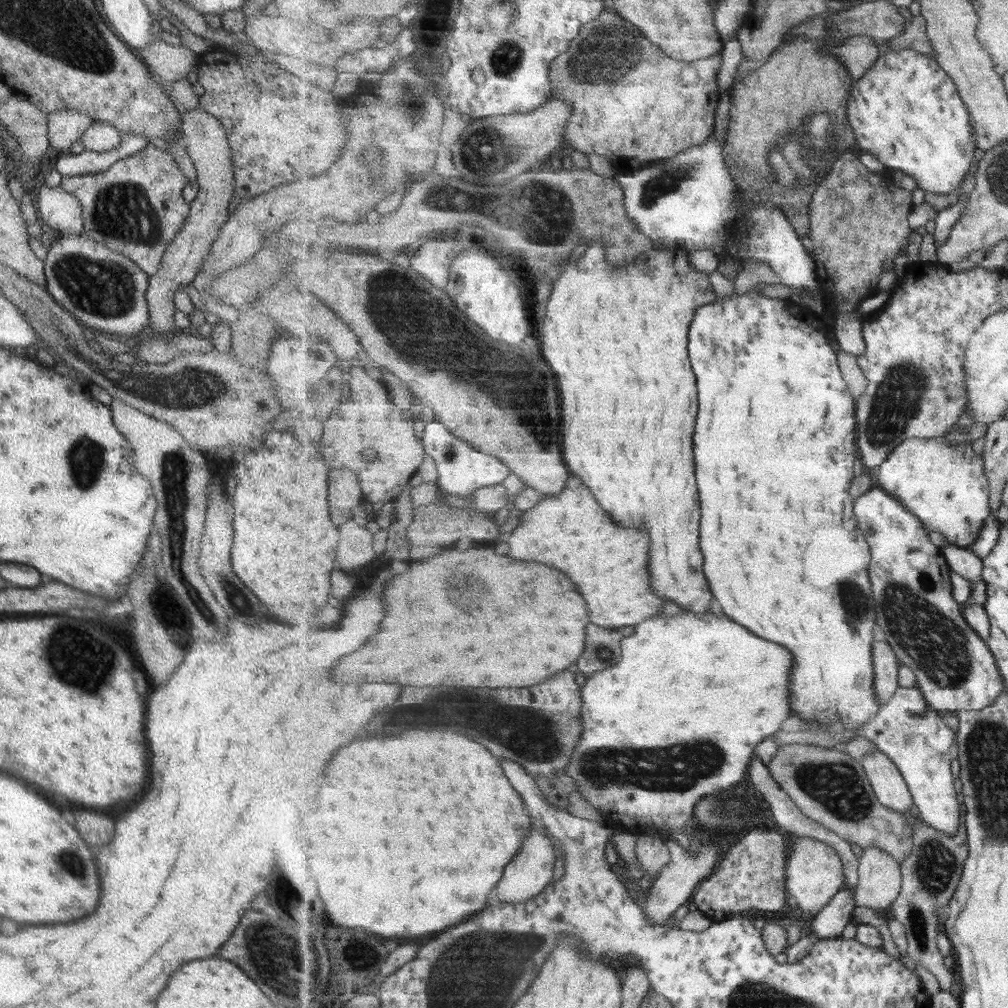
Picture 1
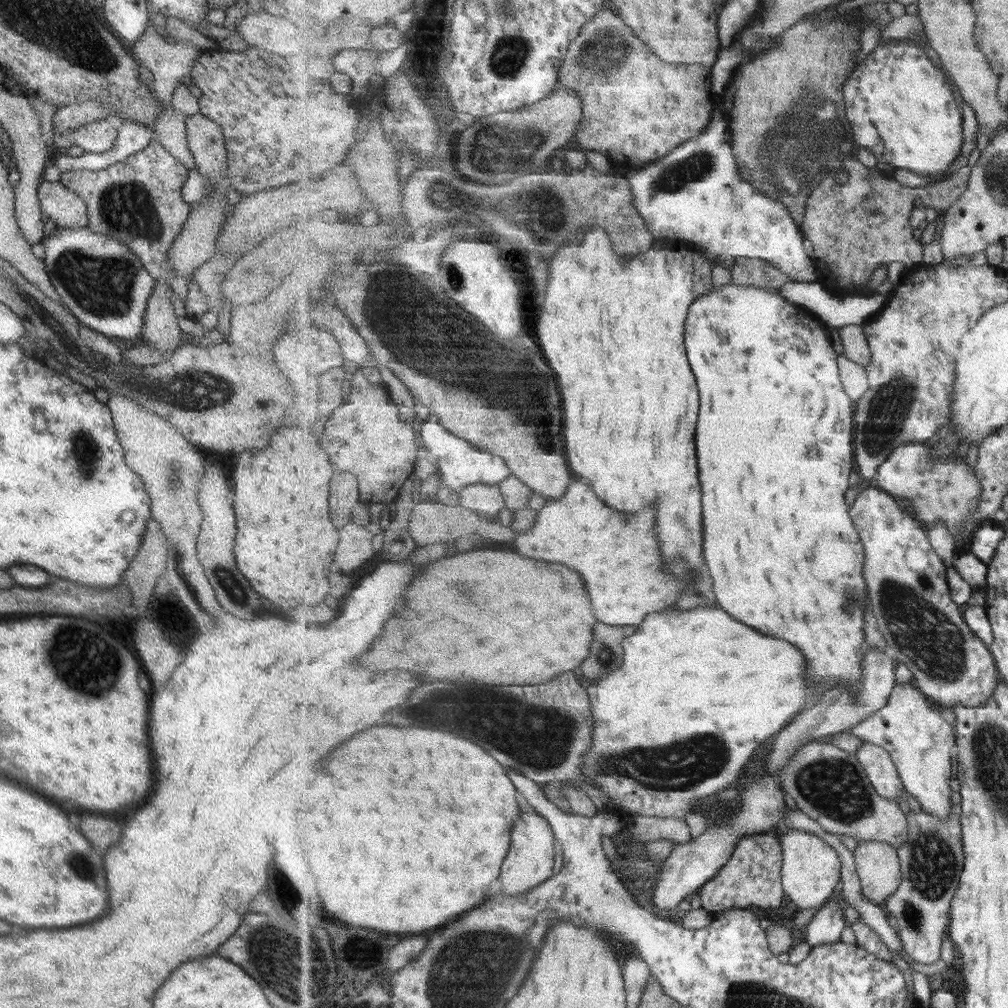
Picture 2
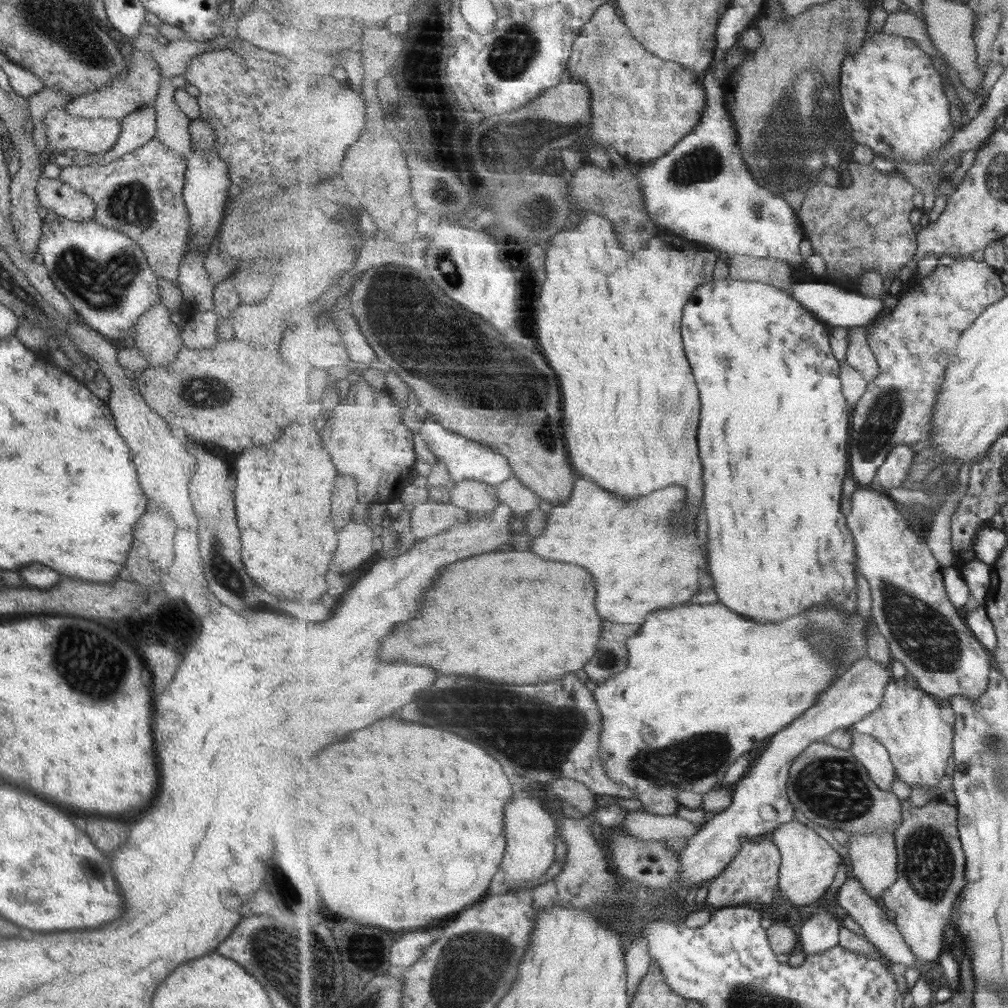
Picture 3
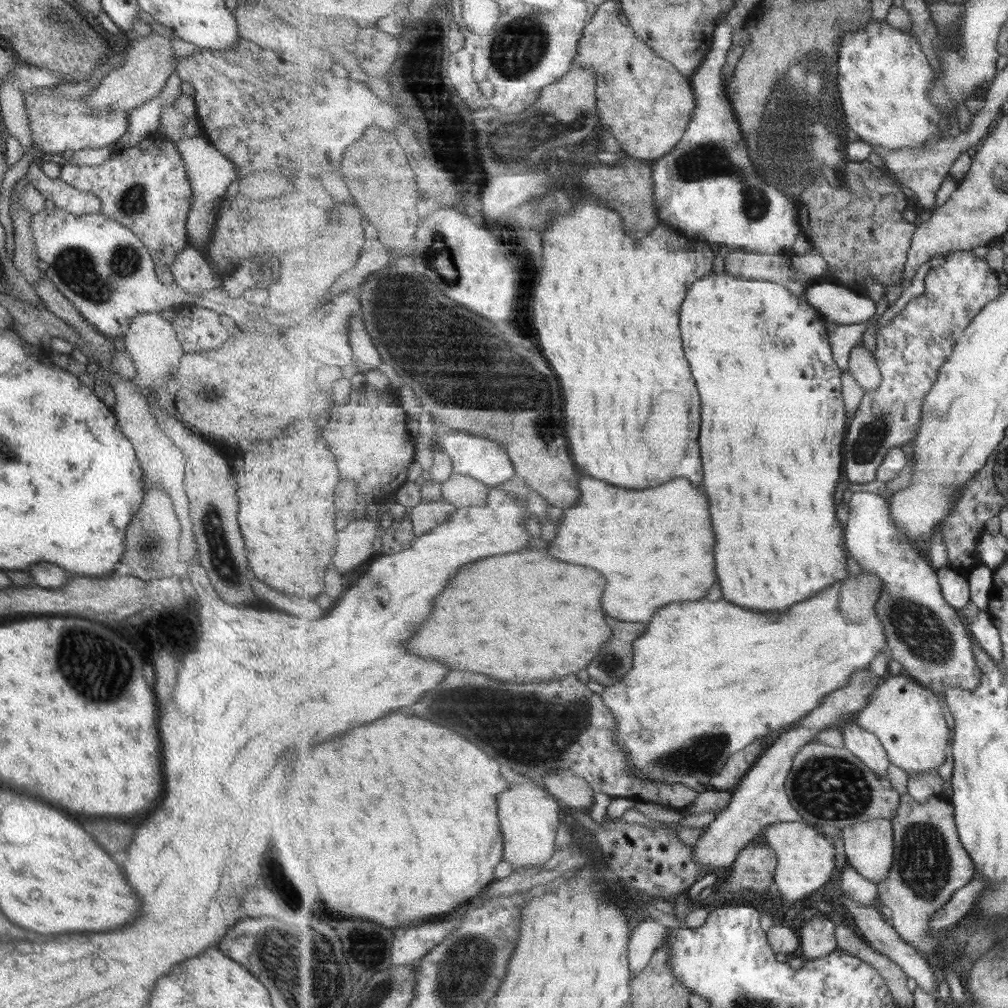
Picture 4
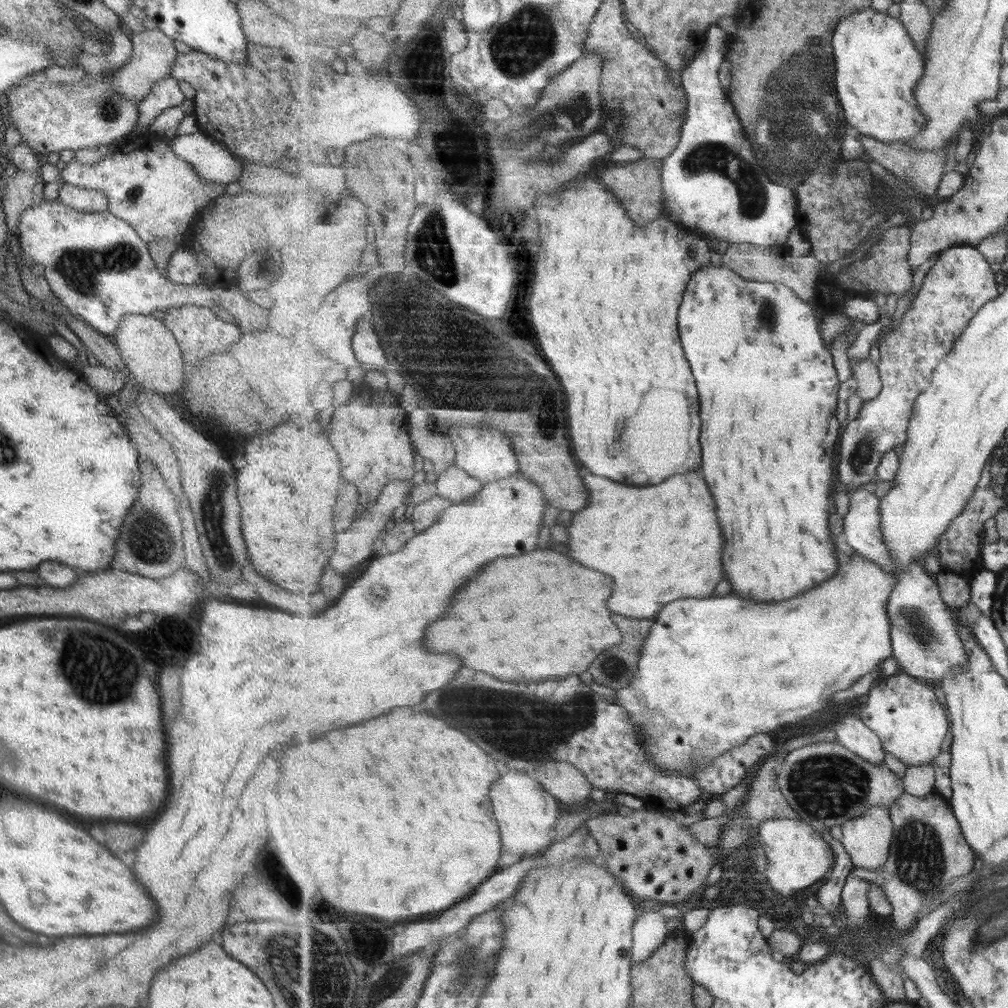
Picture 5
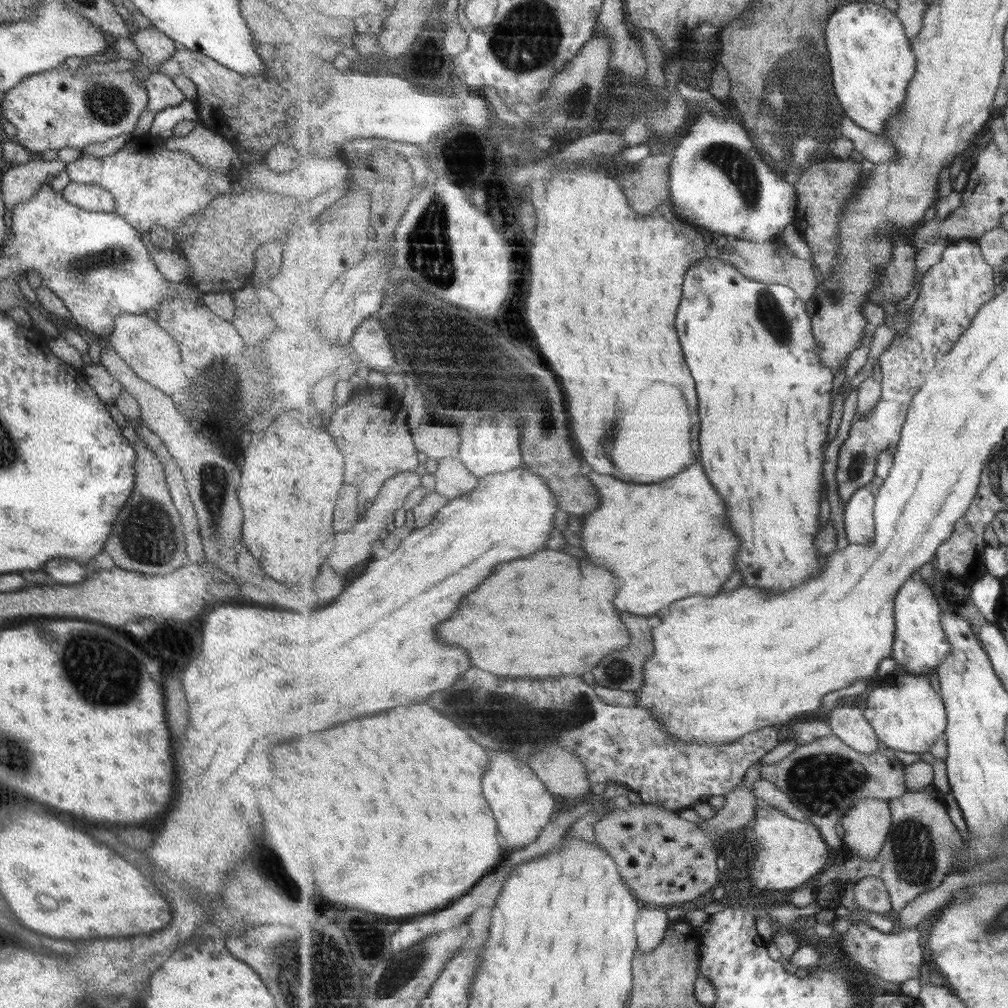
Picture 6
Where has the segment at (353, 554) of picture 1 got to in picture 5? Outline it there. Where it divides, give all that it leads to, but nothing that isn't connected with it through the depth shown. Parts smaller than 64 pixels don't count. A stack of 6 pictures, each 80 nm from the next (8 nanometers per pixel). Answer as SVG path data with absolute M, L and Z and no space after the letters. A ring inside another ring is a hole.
M392 480L385 488L383 492L377 496L373 504L366 507L359 519L355 519L351 523L351 528L347 532L341 532L337 534L339 536L339 542L335 551L335 556L331 558L331 564L333 568L337 570L339 574L347 574L351 572L353 568L357 568L359 564L363 564L365 560L369 560L375 553L375 540L380 538L383 533L383 528L390 528L392 521L393 510L401 504L405 504L404 500L410 490L413 490L413 482L409 480Z

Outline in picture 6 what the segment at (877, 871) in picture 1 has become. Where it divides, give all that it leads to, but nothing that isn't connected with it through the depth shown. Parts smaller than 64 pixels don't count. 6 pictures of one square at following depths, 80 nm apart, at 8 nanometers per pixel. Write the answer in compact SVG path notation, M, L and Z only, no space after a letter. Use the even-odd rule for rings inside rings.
M860 800L844 815L844 845L849 855L860 854L865 860L875 860L882 852L893 825L893 810L887 800Z

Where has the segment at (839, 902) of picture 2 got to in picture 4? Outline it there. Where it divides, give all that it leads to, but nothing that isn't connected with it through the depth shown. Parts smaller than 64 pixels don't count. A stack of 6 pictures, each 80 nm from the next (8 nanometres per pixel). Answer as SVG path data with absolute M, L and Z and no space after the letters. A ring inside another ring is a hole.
M816 913L800 930L800 952L805 960L820 959L839 948L836 925L826 915Z

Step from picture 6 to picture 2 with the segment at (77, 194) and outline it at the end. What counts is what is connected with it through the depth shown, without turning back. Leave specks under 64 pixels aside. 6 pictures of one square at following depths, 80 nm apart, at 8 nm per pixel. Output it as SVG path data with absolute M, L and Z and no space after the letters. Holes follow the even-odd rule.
M41 181L36 195L44 220L51 220L55 228L79 229L86 226L85 203L59 181Z

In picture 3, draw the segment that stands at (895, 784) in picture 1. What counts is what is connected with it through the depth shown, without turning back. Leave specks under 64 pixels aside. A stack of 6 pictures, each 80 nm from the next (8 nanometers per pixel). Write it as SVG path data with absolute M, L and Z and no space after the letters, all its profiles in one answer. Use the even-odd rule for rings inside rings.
M857 732L852 733L853 746L850 751L867 769L879 788L891 790L897 774L890 752L875 737Z

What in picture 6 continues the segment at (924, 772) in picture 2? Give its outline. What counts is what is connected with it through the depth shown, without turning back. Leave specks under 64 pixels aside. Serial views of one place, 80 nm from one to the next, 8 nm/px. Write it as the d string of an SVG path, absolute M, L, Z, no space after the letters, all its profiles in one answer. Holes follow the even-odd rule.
M898 671L881 676L877 687L867 698L865 717L878 734L878 739L886 747L911 754L927 754L935 746L937 739L947 731L947 712L943 696L939 696L931 686L927 675L909 674Z

